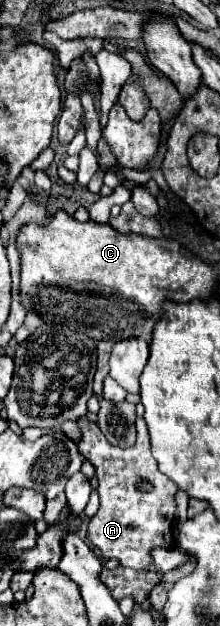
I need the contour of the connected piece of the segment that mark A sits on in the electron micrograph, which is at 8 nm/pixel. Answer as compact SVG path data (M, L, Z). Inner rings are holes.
M86 417L78 419L78 427L82 431L82 441L78 449L84 459L88 459L96 467L96 477L100 481L98 495L100 495L100 509L88 523L86 541L90 547L98 549L102 559L118 557L120 565L146 571L152 563L150 549L164 547L168 549L174 543L174 525L176 525L176 501L174 493L178 487L158 471L158 463L150 453L150 439L148 429L142 417L138 417L138 439L136 445L130 449L118 449L106 441L102 431L96 423L88 421ZM140 481L152 485L152 491L140 493L136 487Z

